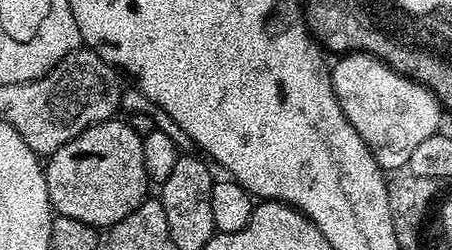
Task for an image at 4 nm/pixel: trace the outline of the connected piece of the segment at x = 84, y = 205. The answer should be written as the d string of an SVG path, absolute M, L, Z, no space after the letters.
M120 117L102 121L66 141L62 149L47 156L44 176L53 212L74 217L74 221L86 221L86 225L97 229L111 229L118 221L122 221L122 217L130 217L130 213L138 209L138 205L142 205L150 195L150 180L146 164L142 161L142 137L134 133L132 126Z

